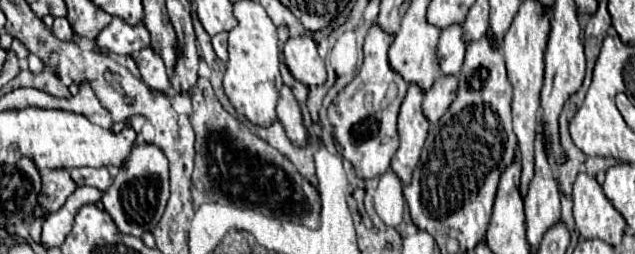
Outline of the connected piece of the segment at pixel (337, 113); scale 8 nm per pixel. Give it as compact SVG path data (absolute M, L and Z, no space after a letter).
M377 23L371 25L365 37L363 53L365 61L357 73L357 77L333 99L329 107L329 121L333 125L335 141L339 143L339 151L345 151L345 159L351 161L355 173L361 179L371 179L383 175L389 169L389 161L397 149L397 113L401 101L407 93L407 81L391 67L387 51L393 43L395 33L383 31Z

